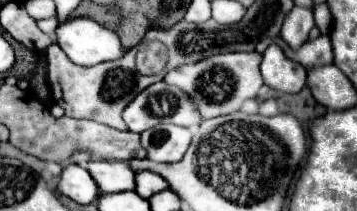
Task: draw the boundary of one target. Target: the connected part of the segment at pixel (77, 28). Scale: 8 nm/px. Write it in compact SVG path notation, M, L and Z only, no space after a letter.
M75 18L57 26L57 44L63 52L83 66L95 66L107 60L119 60L125 48L119 36L91 18Z

